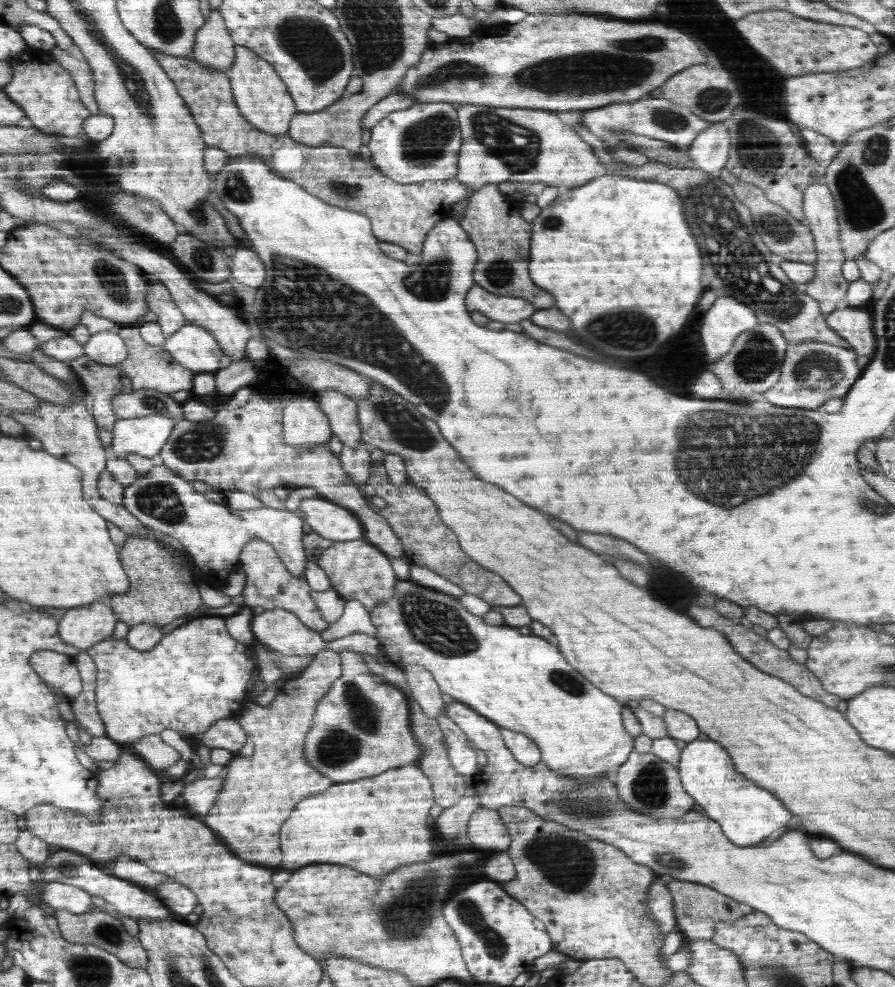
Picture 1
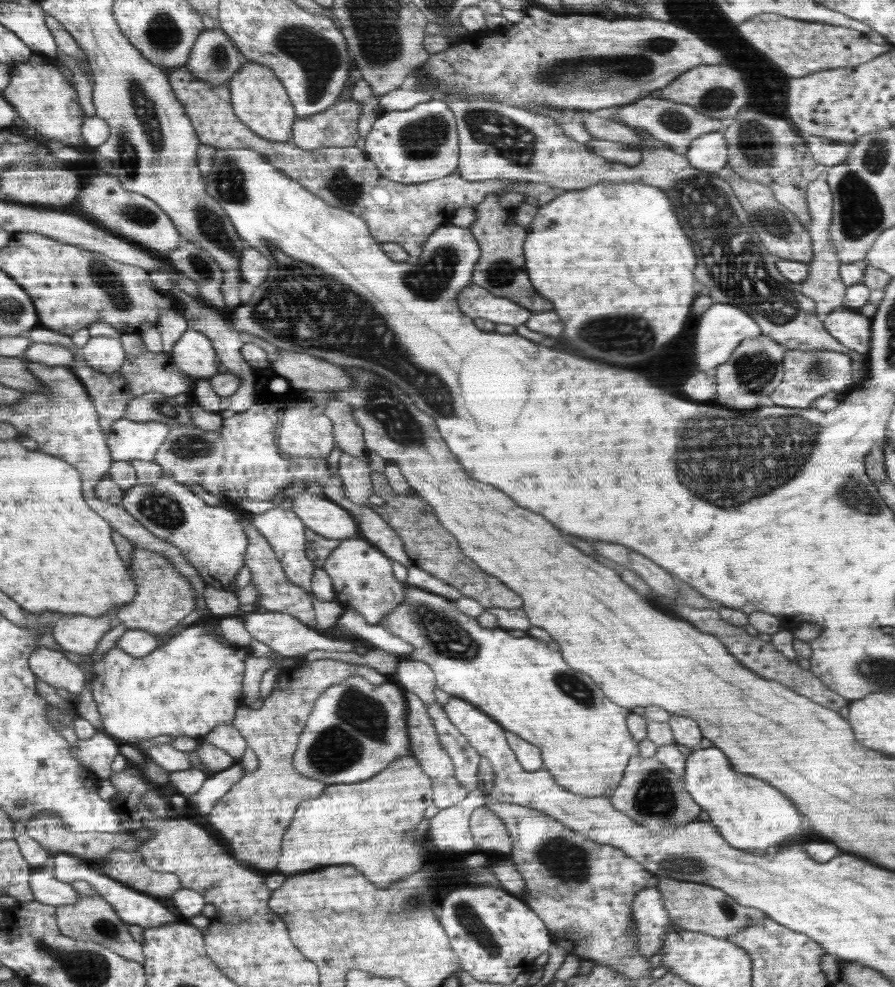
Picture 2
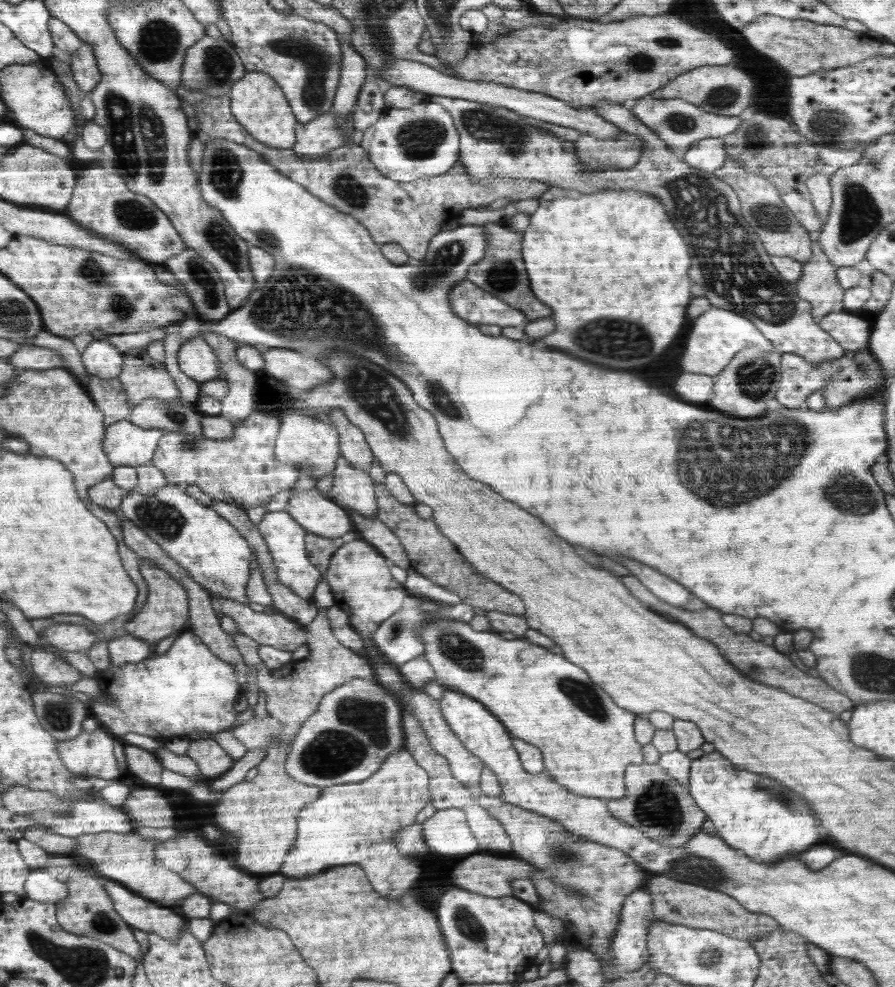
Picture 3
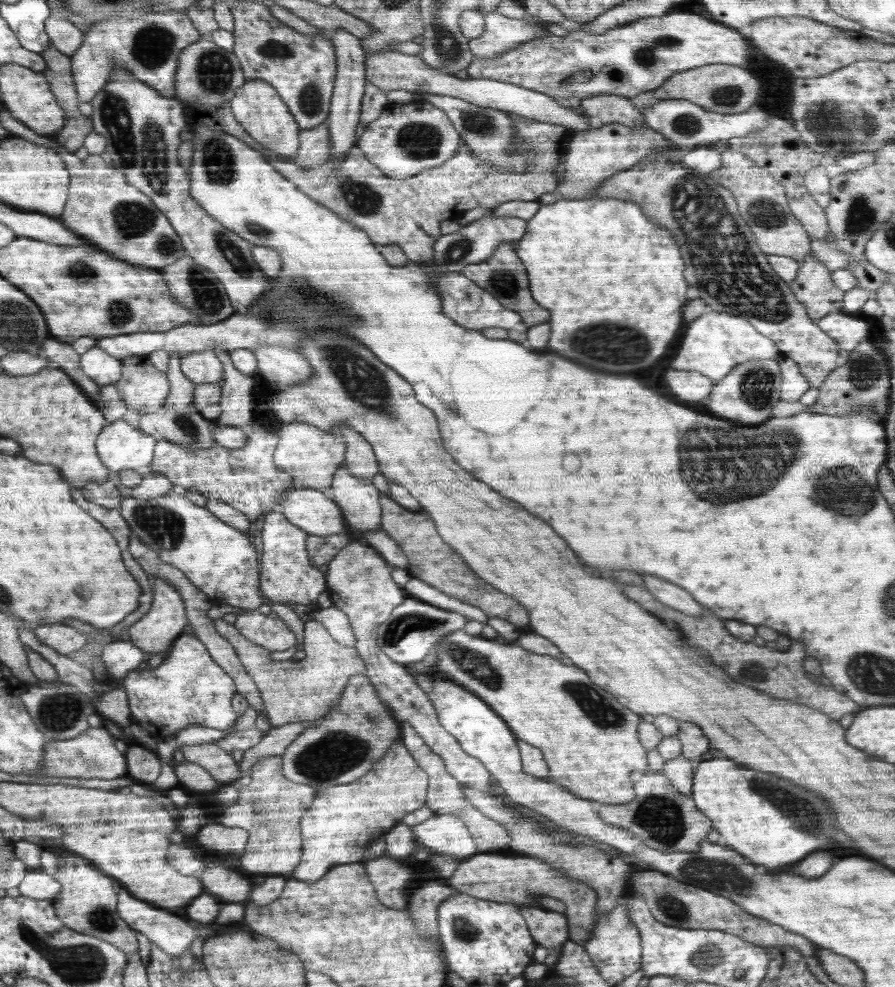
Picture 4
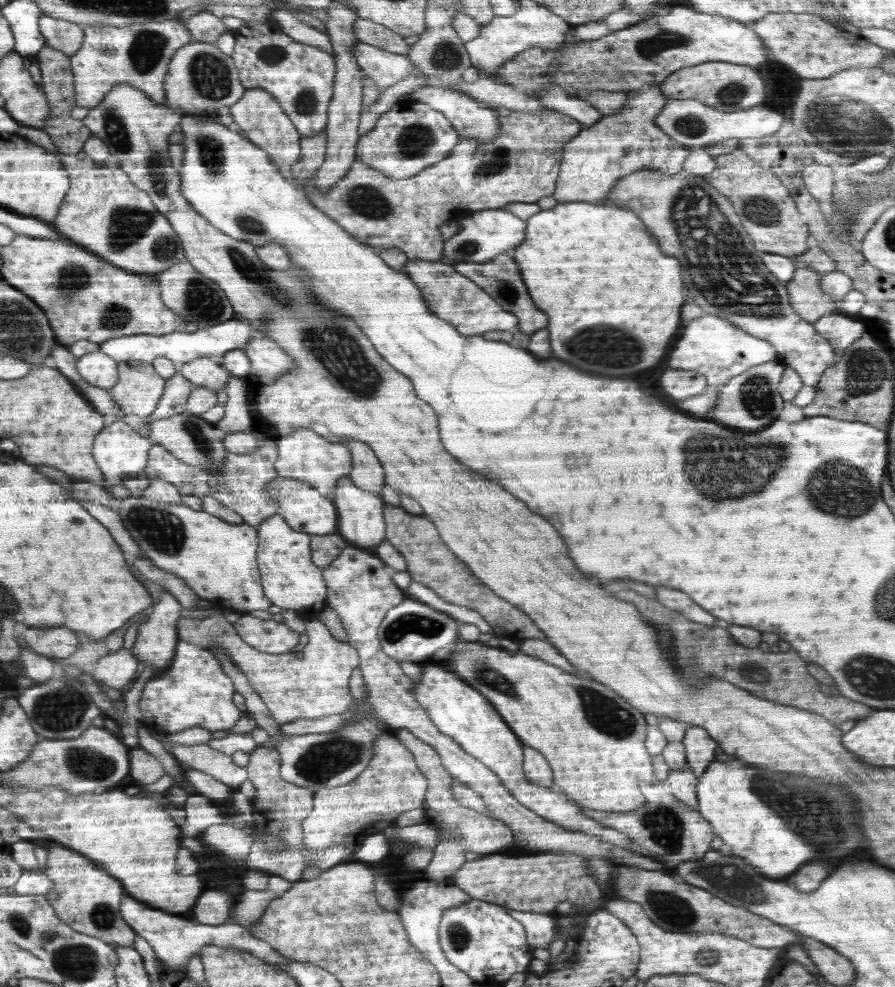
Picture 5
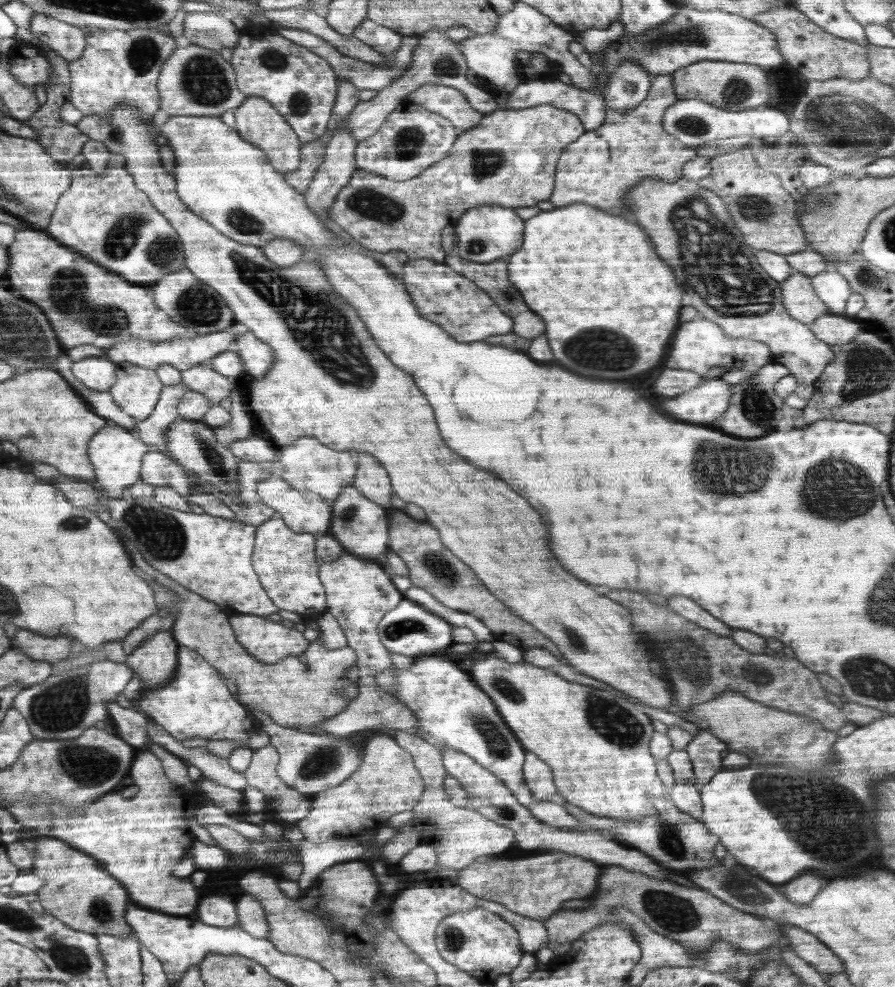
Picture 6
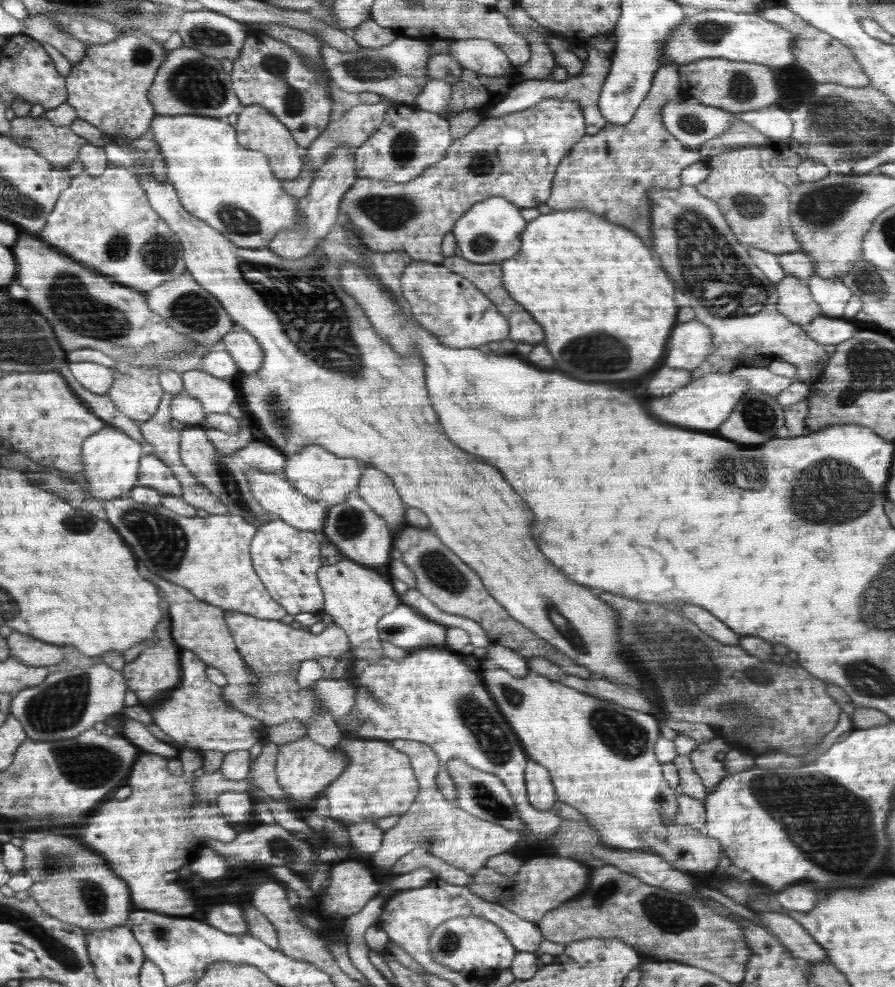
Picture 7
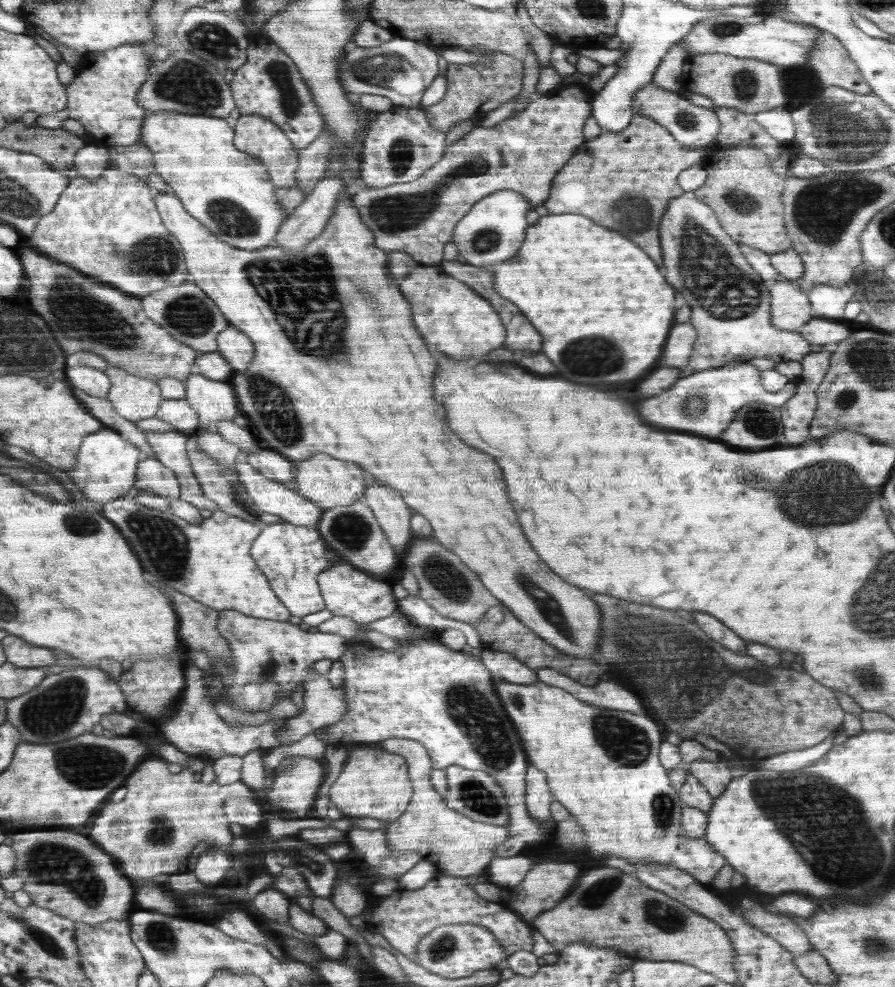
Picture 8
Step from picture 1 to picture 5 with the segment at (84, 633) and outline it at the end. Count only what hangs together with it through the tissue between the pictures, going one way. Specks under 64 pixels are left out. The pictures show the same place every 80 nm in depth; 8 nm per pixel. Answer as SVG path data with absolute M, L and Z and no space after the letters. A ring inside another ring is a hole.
M29 627L23 636L28 650L50 659L68 658L78 648L78 636L73 630L66 630L64 627L54 629Z

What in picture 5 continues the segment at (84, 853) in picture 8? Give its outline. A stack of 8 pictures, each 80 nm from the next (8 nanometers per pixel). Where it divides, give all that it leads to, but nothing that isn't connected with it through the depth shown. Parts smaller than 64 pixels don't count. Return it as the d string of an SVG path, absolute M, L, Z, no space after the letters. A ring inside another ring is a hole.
M50 840L50 847L46 862L46 873L52 879L53 886L45 895L47 901L55 909L55 913L63 919L68 926L84 934L95 935L109 944L133 946L138 940L138 934L128 926L122 917L120 906L126 893L123 883L119 879L106 874L92 864L87 856L80 855L78 851L68 850L68 847L58 846L58 842Z

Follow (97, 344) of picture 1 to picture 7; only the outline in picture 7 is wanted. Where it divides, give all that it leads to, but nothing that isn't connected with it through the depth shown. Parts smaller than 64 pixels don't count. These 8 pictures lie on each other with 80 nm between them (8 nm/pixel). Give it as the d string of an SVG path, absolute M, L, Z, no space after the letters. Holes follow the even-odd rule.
M80 361L69 363L72 376L86 387L86 390L97 395L106 395L112 386L114 376L109 366L100 363Z

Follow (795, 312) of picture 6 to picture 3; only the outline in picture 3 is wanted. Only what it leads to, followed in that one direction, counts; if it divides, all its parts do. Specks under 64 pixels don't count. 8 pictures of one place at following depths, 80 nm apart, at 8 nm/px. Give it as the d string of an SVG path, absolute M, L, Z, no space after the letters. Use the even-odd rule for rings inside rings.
M817 235L812 237L812 256L803 263L801 277L793 285L798 296L811 304L812 316L820 319L827 314L846 310L843 305L845 288L840 286L837 268L821 249Z

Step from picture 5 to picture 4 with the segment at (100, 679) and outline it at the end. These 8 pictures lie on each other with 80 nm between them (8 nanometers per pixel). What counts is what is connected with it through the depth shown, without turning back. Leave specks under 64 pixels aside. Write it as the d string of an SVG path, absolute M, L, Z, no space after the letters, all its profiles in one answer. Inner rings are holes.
M114 641L104 647L101 657L108 676L112 676L118 682L125 679L131 670L140 666L146 654L140 648L136 648L131 641Z

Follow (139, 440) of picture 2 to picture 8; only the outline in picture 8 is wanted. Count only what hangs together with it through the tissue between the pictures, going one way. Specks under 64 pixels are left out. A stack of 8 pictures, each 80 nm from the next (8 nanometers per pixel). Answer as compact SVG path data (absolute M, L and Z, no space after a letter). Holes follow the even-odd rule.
M105 428L84 438L83 444L79 446L75 468L66 471L70 472L72 482L82 490L88 500L105 505L122 496L126 497L128 490L135 486L138 454L140 450L135 444L127 441L114 429Z

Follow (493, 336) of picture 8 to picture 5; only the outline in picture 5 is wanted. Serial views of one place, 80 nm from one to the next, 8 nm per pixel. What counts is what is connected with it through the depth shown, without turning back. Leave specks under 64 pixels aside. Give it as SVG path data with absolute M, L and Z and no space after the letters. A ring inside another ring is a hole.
M409 260L403 270L411 275L412 280L423 294L423 299L427 302L429 309L441 319L451 322L461 335L470 337L484 335L491 331L517 329L519 318L515 314L512 314L511 311L504 310L487 291L481 288L472 279L469 279L467 275L461 275L454 267L437 261Z

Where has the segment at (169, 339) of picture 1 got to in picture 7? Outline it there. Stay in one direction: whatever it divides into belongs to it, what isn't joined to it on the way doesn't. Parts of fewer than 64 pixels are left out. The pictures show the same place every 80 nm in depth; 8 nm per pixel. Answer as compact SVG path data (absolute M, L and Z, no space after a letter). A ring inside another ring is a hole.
M198 367L181 373L181 378L185 392L203 404L206 415L226 414L232 402L236 402L236 391L231 380L214 378Z

